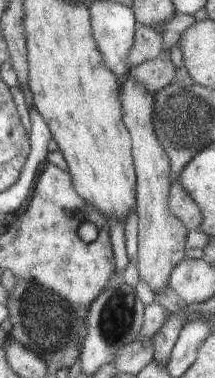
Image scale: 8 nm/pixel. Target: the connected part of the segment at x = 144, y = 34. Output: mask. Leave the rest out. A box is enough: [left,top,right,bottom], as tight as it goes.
[128,22,164,68]

